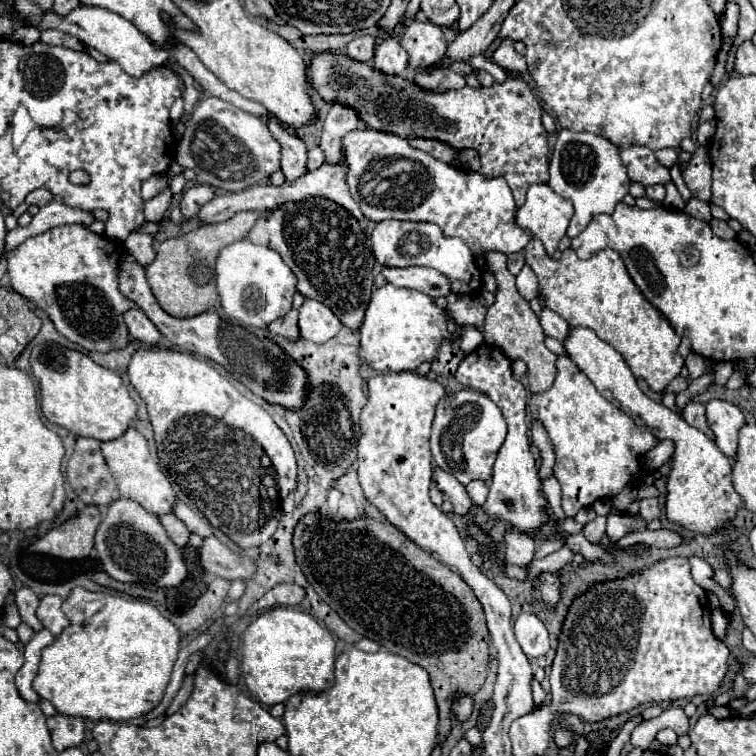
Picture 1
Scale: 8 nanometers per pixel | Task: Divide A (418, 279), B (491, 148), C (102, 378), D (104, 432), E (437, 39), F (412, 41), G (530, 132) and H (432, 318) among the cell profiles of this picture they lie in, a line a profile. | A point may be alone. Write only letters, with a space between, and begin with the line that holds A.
A
B G
C D
E F
H

